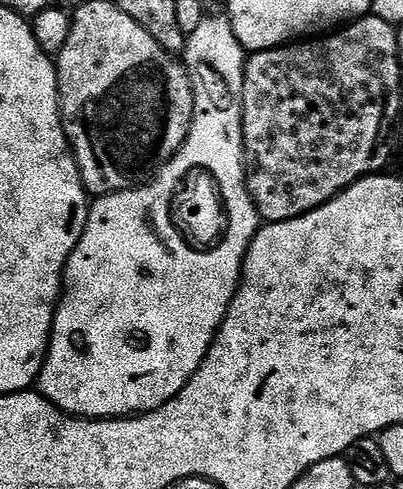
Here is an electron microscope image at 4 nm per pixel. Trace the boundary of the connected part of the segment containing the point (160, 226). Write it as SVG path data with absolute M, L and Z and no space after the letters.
M205 16L198 31L187 34L186 48L182 54L183 64L186 66L188 75L192 79L192 94L194 95L194 111L192 112L192 126L186 135L184 145L173 157L173 162L177 168L198 167L201 171L214 175L218 183L223 183L225 190L228 187L238 185L238 193L242 199L240 211L238 211L238 221L240 229L250 229L250 231L238 231L238 235L246 239L238 239L236 245L222 245L219 252L213 256L198 255L198 251L192 251L176 237L168 221L168 203L173 194L170 188L171 178L165 174L157 174L151 181L137 185L134 189L123 189L117 193L108 193L104 197L95 198L91 202L88 210L88 222L82 231L82 239L78 239L78 247L70 255L70 259L64 268L64 284L60 294L60 300L56 306L56 317L52 321L52 337L48 341L48 352L44 355L44 366L40 372L38 382L39 392L44 394L46 400L57 405L64 413L72 417L87 417L89 419L111 419L114 417L130 417L142 413L153 413L158 407L162 407L170 399L190 383L194 371L202 367L206 355L216 338L216 332L220 330L220 324L224 322L226 311L232 306L232 300L236 294L236 289L240 285L240 278L244 267L244 256L248 254L250 243L254 239L256 230L262 224L262 218L256 211L256 204L248 194L248 179L244 171L244 136L242 135L242 83L244 82L244 62L246 51L238 43L238 39L232 30L232 24L227 16L212 17Z

